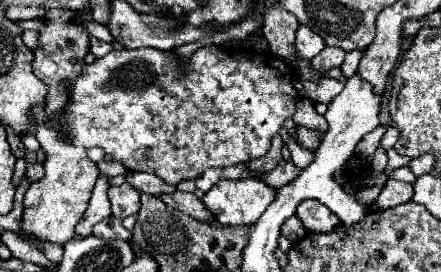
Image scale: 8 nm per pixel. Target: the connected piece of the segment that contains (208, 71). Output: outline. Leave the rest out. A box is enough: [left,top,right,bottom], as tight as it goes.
[59,45,301,185]

